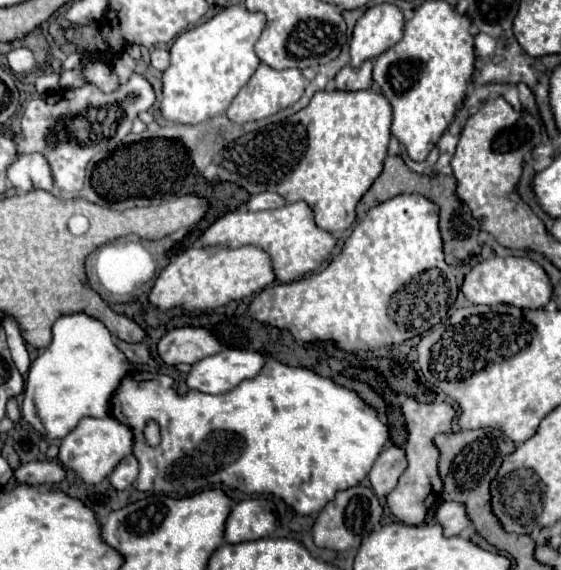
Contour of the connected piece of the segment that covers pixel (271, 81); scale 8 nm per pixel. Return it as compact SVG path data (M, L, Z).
M260 64L258 70L248 80L248 84L232 100L230 108L226 110L226 116L232 122L238 122L238 124L252 122L252 120L262 120L266 116L276 114L278 110L284 110L284 108L296 104L304 94L304 86L306 86L306 78L302 76L302 72L298 68L276 70L276 68L270 68L268 64Z

